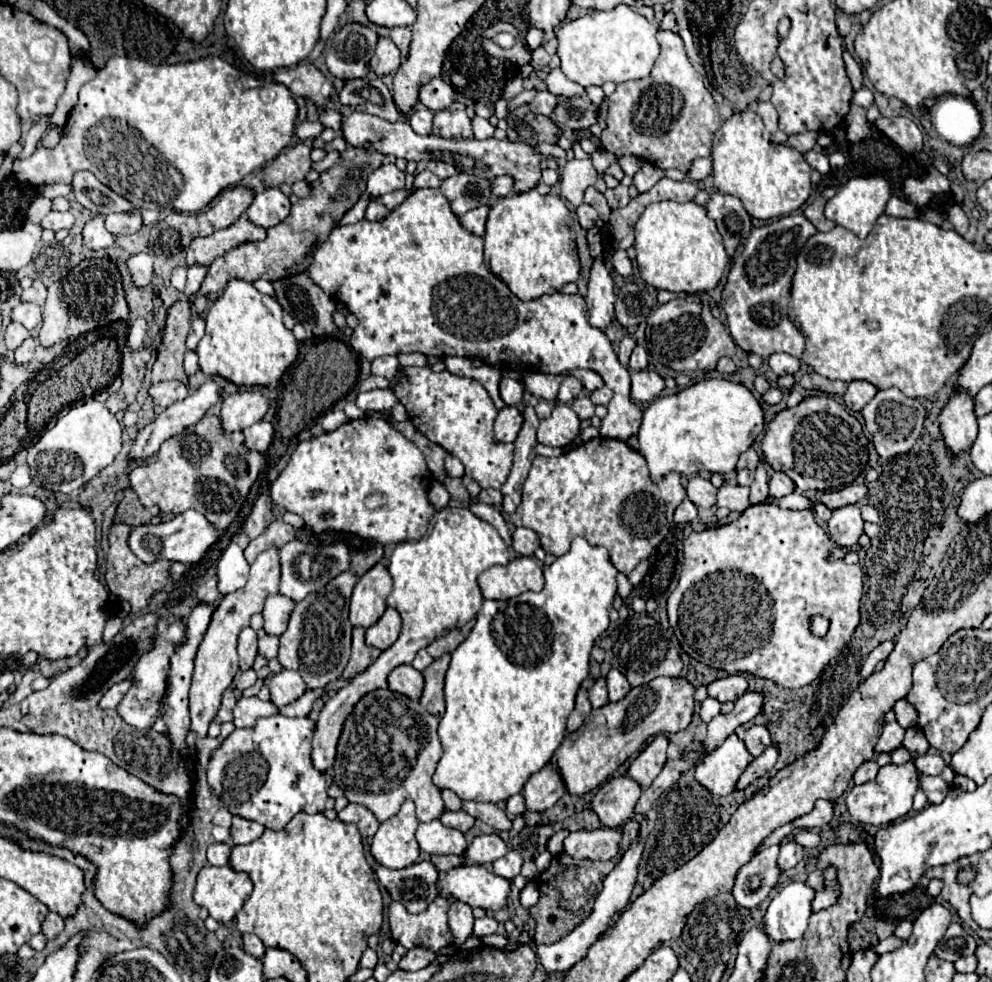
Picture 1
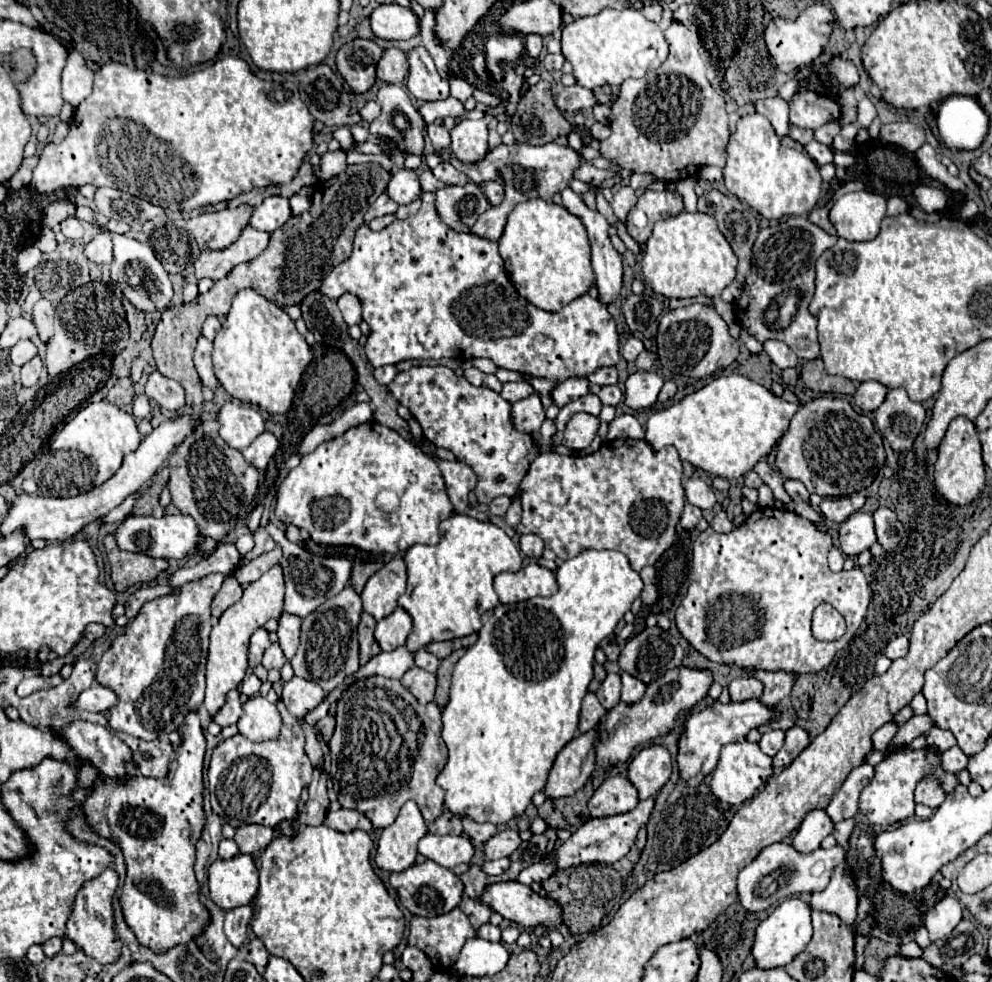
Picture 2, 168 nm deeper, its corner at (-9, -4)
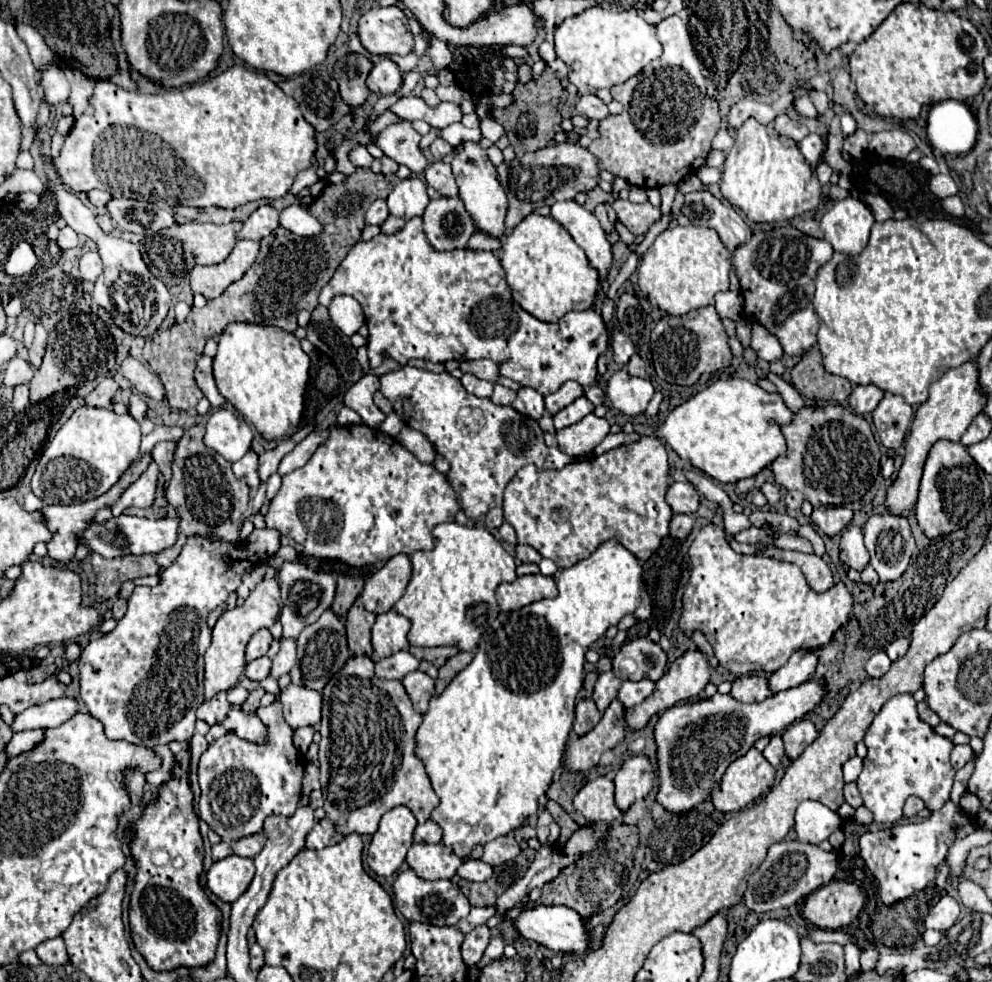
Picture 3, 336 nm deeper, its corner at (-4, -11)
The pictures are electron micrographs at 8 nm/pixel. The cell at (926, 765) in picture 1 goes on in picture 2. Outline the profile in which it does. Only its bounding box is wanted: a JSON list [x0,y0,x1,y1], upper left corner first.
[943,745,969,773]

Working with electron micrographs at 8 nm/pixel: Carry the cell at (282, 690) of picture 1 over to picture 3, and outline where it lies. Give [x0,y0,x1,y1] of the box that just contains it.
[280,684,322,730]

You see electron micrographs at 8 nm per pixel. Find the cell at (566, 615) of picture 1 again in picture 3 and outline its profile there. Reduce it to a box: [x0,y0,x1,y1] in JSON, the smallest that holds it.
[416,542,642,858]

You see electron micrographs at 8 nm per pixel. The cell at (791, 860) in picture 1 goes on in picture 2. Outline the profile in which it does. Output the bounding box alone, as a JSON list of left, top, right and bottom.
[793,809,833,853]

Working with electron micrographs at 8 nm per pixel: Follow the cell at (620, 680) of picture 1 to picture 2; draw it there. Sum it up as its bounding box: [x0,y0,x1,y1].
[621,673,647,703]

